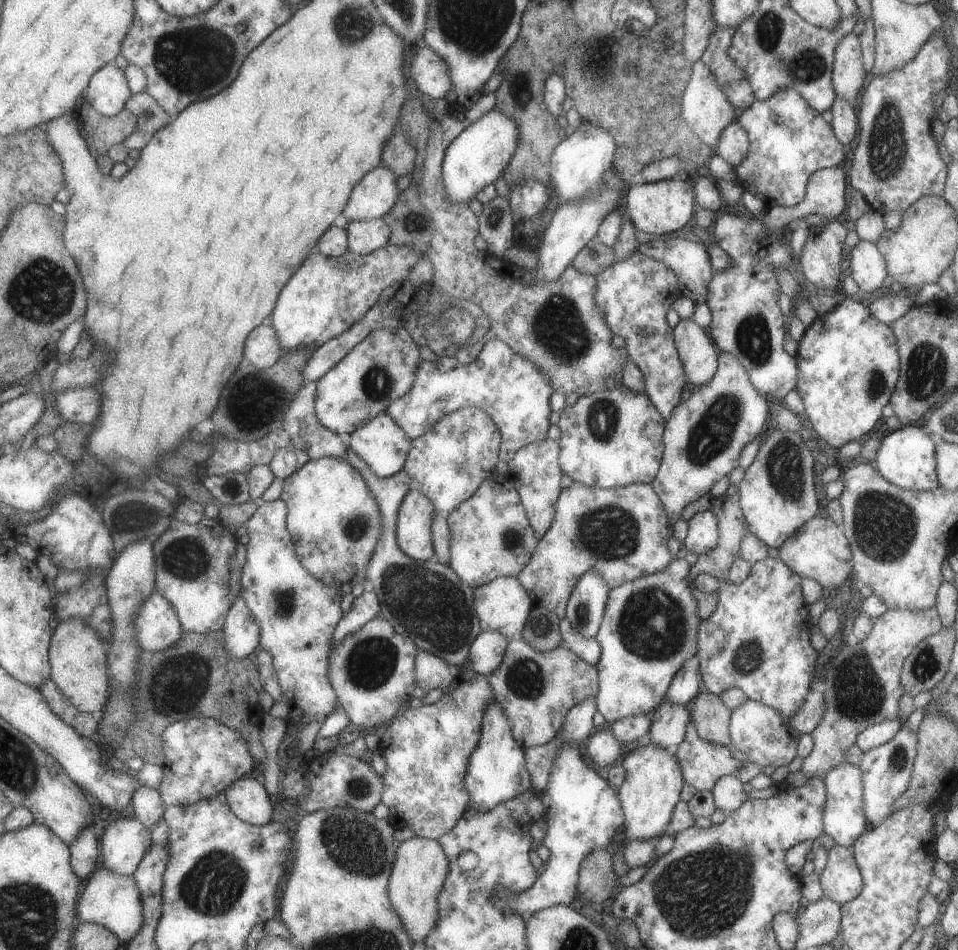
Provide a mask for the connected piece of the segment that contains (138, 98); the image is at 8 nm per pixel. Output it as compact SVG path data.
M147 91L135 93L126 108L138 116L138 128L145 134L144 139L147 142L165 126L165 120L170 116Z

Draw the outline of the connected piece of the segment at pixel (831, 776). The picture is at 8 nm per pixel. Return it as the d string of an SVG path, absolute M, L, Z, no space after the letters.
M841 763L824 776L826 799L823 809L823 830L837 845L851 848L855 839L867 829L863 812L863 783L860 768L851 763Z

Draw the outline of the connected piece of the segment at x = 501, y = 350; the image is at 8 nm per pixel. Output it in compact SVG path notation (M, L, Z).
M502 340L489 341L484 344L483 350L471 364L463 364L457 356L439 357L435 362L423 361L418 370L418 378L414 388L405 397L393 402L387 410L399 426L406 430L411 440L425 436L444 417L459 409L477 407L486 410L497 423L502 432L502 445L500 446L501 460L510 463L518 450L524 446L543 442L549 439L549 418L551 418L551 397L555 392L550 377L538 366L516 353L509 344Z

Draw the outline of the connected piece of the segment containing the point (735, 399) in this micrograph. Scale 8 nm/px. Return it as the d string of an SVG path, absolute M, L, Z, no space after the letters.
M719 352L715 374L711 380L698 387L690 388L690 396L681 401L672 411L664 424L662 436L663 452L660 465L650 484L666 510L668 526L671 527L681 519L681 510L689 502L709 493L711 487L723 475L728 475L738 466L739 453L743 446L753 439L762 438L769 429L770 406L764 394L761 394L748 379L747 371L739 361L729 353Z

